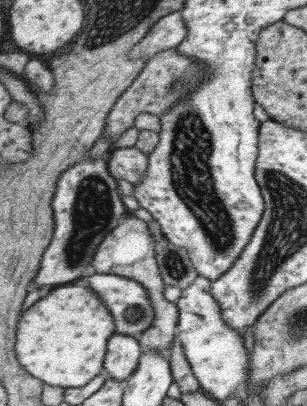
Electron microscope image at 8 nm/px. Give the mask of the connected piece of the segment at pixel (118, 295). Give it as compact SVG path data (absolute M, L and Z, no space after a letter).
M90 272L79 282L89 286L93 292L97 292L103 298L103 302L109 306L109 310L115 316L115 324L117 324L119 333L128 336L137 335L137 333L143 334L155 323L157 312L153 308L153 302L149 298L147 288L139 281L121 275Z

